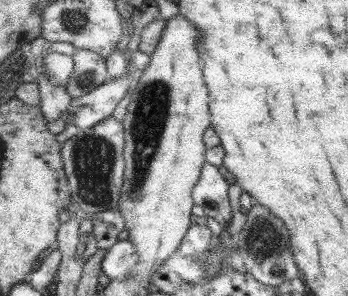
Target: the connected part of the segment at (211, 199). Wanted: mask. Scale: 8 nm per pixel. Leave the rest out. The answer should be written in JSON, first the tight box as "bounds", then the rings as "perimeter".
{"bounds":[192,162,232,226],"perimeter":[[[206,162],[192,193],[196,212],[216,220],[221,226],[229,223],[232,214],[226,191],[230,182],[221,169]]]}

